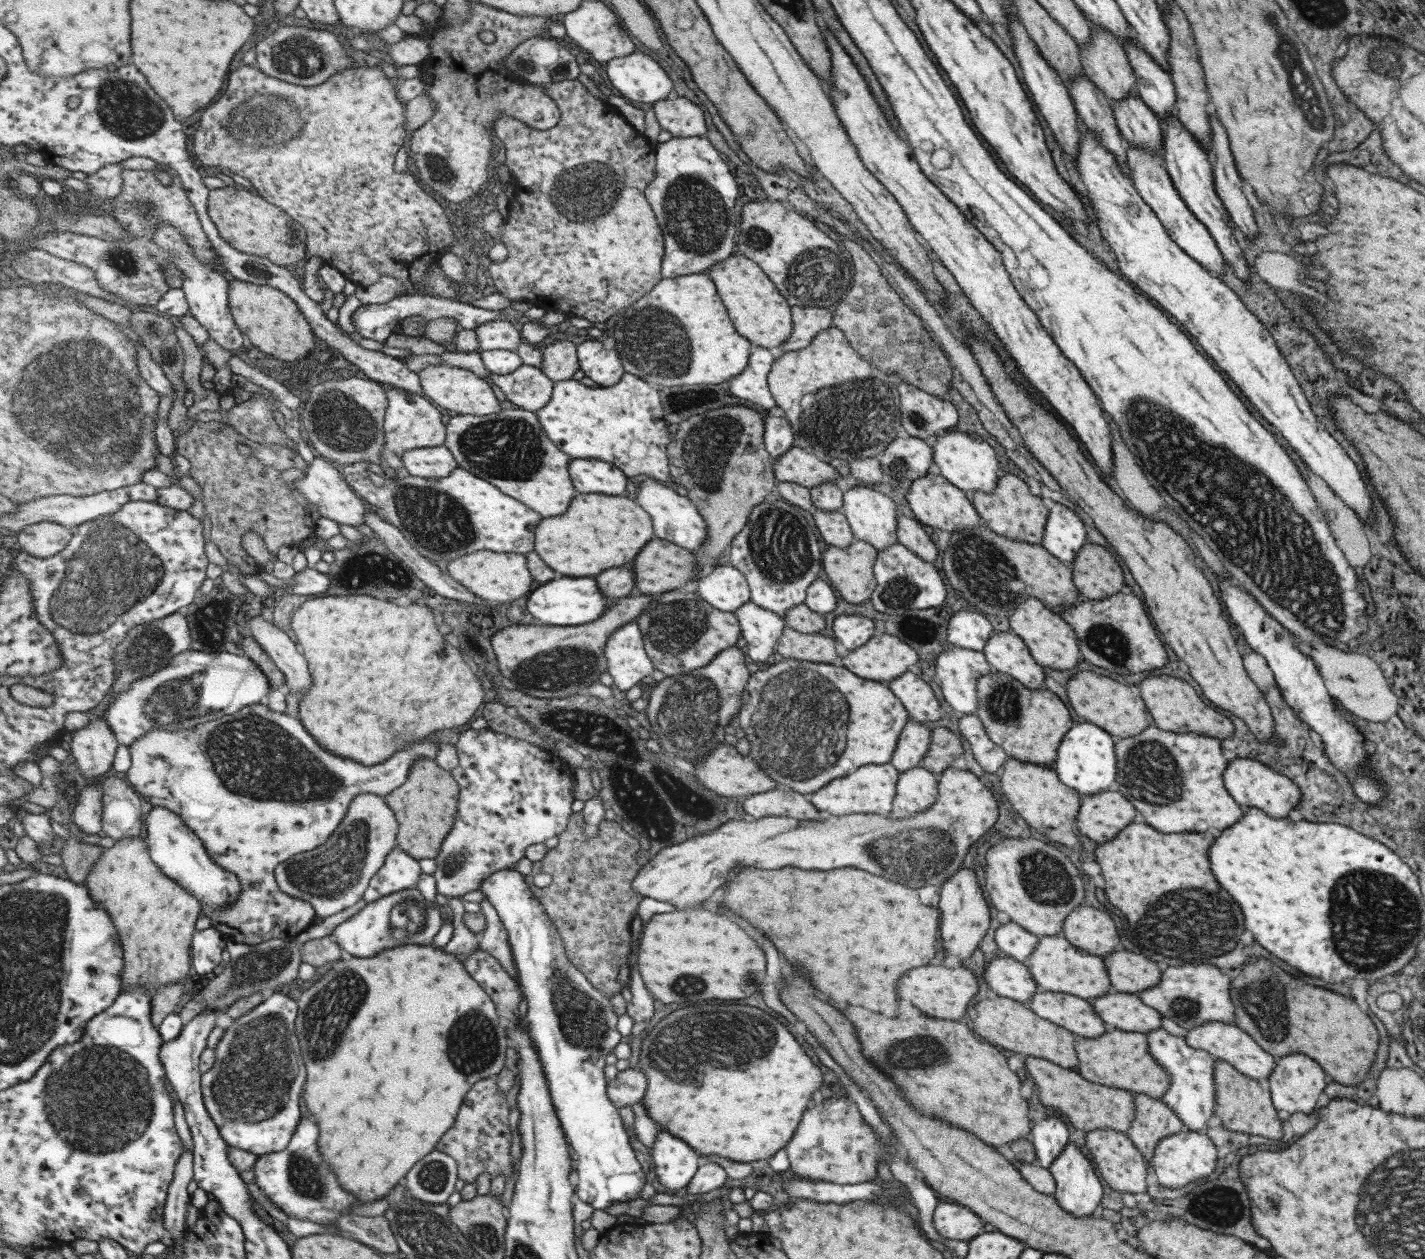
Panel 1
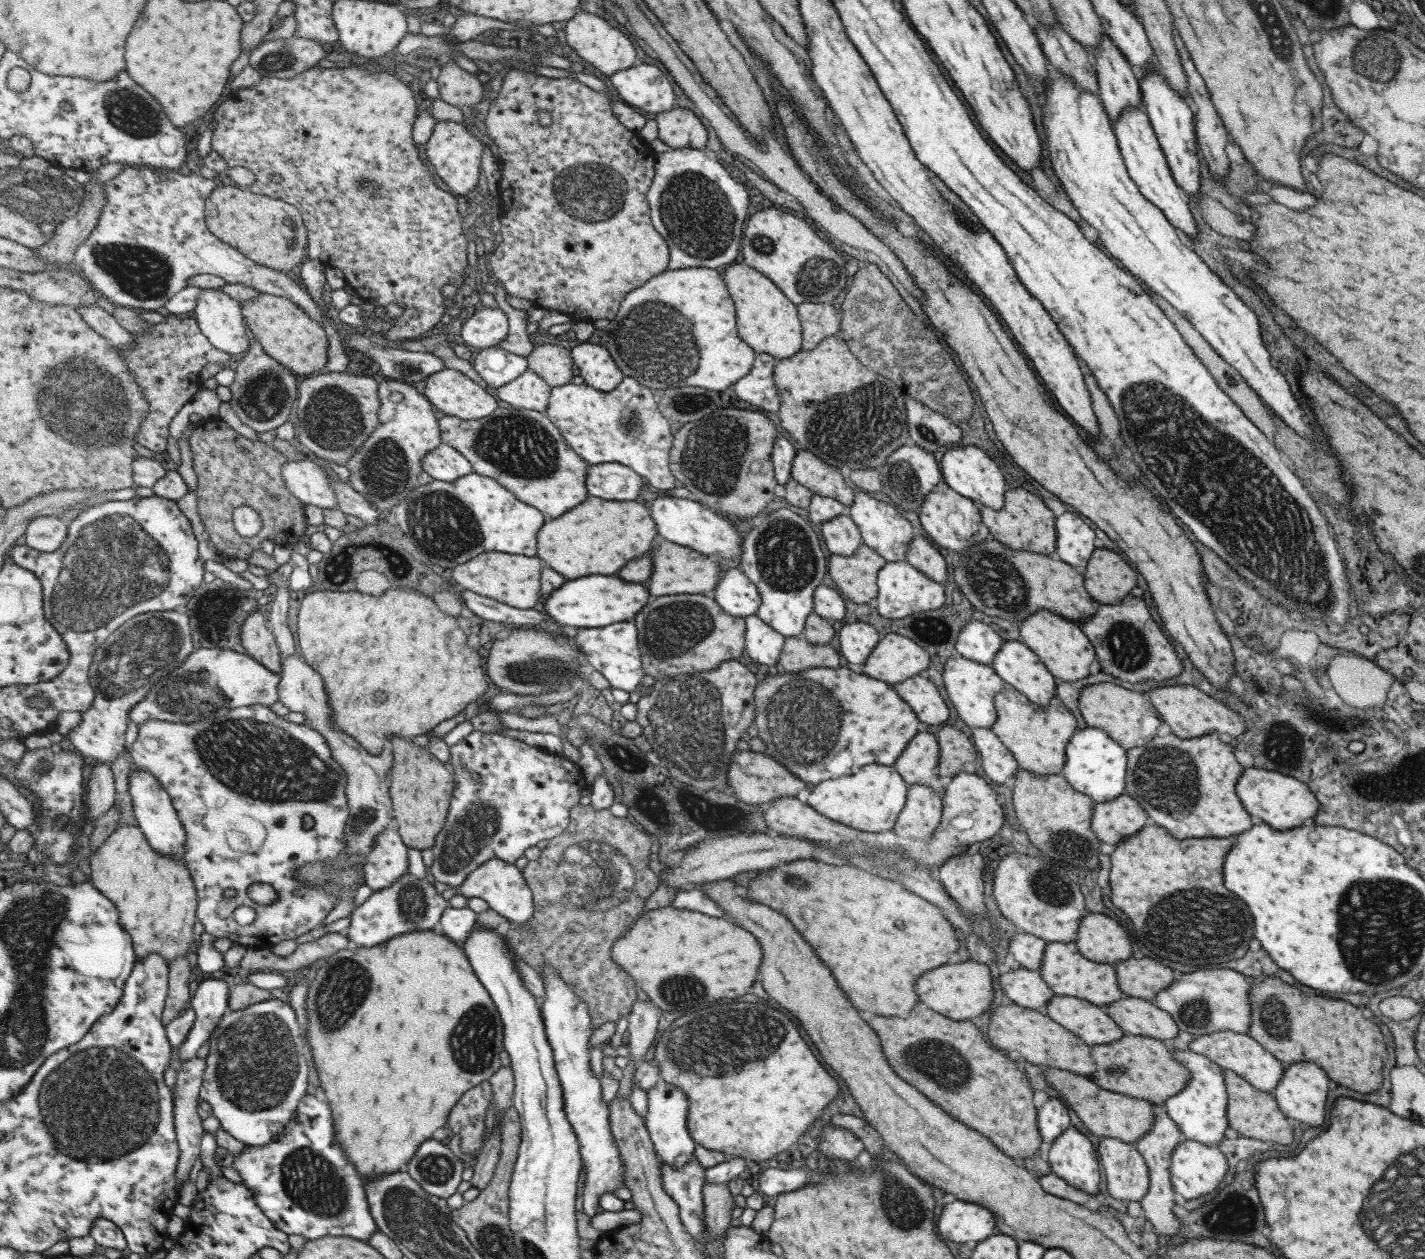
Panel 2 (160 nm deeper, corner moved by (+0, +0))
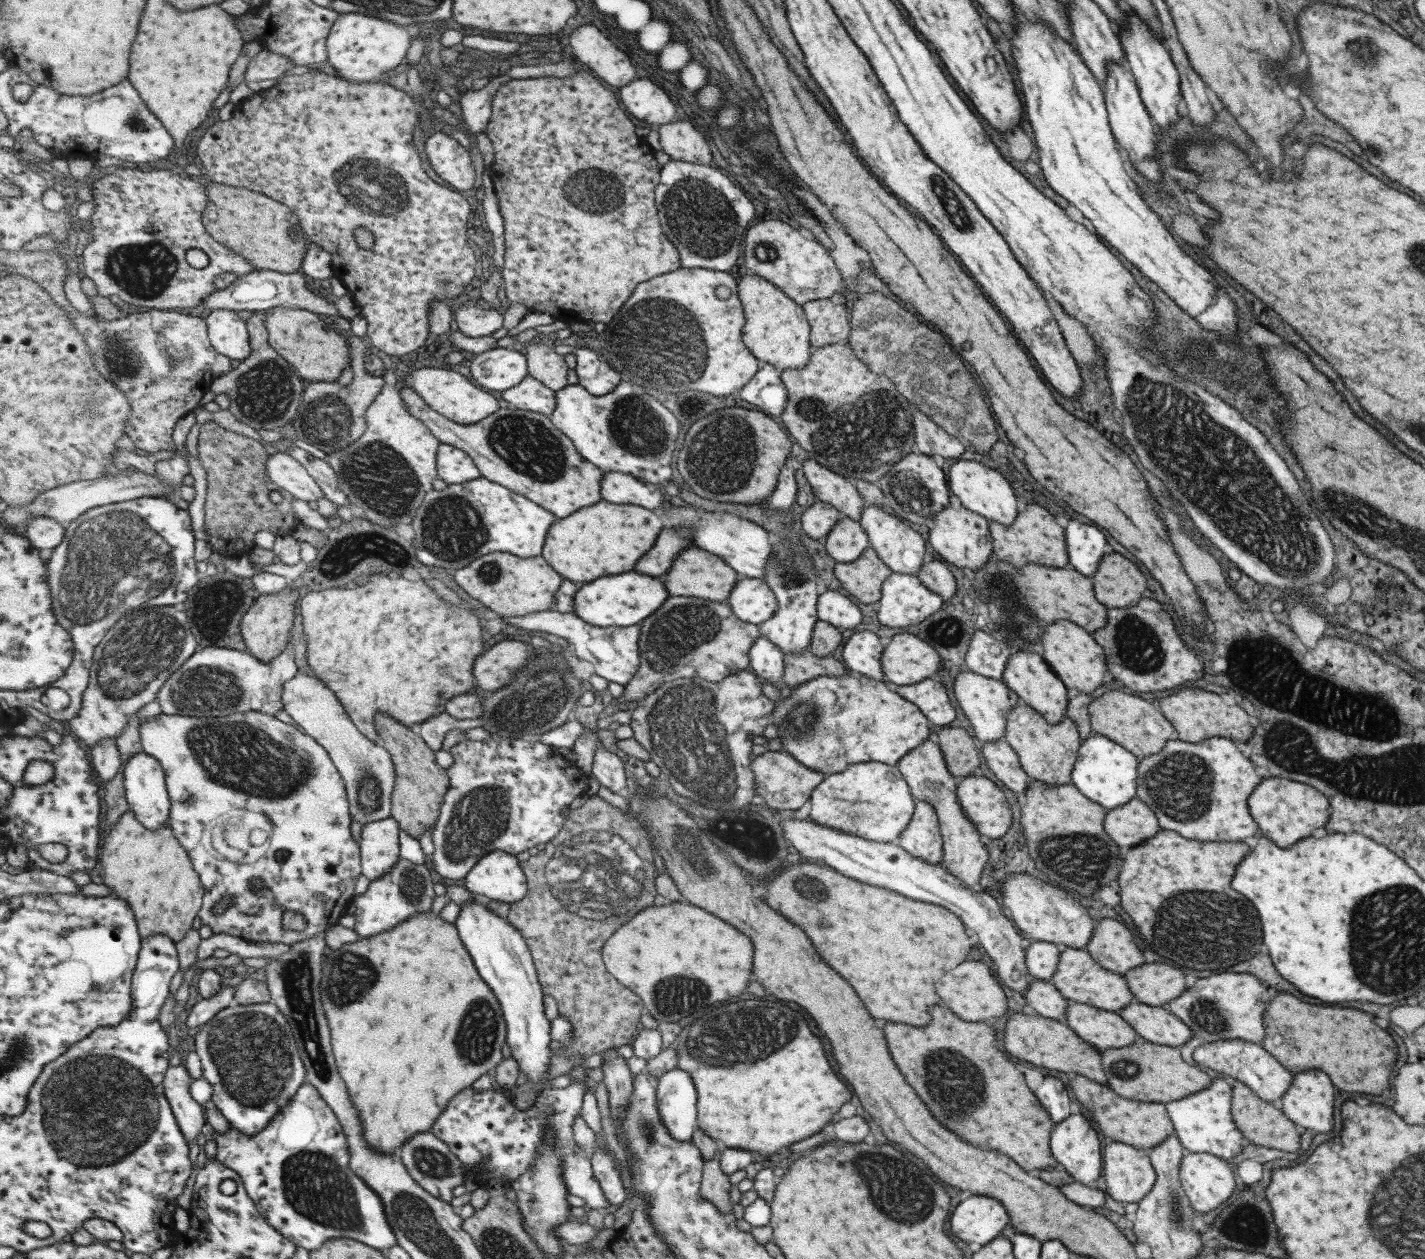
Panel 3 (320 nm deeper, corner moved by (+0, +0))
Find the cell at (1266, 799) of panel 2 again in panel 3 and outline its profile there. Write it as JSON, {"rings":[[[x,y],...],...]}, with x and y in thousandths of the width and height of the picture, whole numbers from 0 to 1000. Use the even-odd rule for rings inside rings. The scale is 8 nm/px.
{"rings":[[[886,617],[886,620],[881,624],[875,633],[875,639],[876,647],[881,653],[882,658],[885,659],[885,662],[889,664],[898,674],[905,674],[905,672],[907,672],[911,667],[917,666],[923,658],[929,658],[934,644],[928,631],[921,624],[898,617]]]}

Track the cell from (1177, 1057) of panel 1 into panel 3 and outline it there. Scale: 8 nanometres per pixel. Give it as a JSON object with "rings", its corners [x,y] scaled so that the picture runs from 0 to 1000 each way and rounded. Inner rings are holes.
{"rings":[[[851,857],[851,860],[839,869],[832,872],[818,875],[818,882],[822,891],[823,901],[834,915],[851,917],[860,922],[868,918],[871,910],[872,901],[867,896],[863,884],[863,872],[865,870],[863,858]]]}

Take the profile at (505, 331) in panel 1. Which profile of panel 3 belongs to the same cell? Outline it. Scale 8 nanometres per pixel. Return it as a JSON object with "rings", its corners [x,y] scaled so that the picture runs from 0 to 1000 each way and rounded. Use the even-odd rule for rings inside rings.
{"rings":[[[323,243],[320,247],[321,261],[332,268],[342,268],[353,261],[354,247],[339,245],[333,243]]]}

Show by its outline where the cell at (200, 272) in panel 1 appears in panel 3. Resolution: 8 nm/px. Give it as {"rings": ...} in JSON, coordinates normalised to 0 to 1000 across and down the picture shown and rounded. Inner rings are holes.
{"rings":[[[153,245],[143,248],[143,252],[147,263],[147,271],[154,281],[168,287],[176,283],[175,263],[167,247]]]}

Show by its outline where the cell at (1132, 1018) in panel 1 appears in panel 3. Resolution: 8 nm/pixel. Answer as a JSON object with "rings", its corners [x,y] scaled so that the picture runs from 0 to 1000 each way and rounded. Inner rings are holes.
{"rings":[[[795,794],[784,805],[794,815],[799,826],[827,832],[837,823],[836,818],[818,800],[804,799]]]}

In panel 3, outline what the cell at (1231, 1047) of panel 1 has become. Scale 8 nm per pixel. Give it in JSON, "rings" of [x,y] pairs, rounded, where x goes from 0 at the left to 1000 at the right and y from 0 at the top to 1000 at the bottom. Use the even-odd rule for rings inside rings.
{"rings":[[[869,825],[843,828],[837,835],[837,843],[839,844],[860,853],[862,858],[872,859],[882,872],[888,875],[893,875],[899,872],[900,868],[906,863],[906,853],[900,848],[893,839],[885,831],[879,828]]]}

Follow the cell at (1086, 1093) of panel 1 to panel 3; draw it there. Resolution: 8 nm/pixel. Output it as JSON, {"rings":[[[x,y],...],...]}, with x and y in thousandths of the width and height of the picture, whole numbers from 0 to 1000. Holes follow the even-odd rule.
{"rings":[[[751,854],[749,859],[749,863],[753,867],[753,871],[758,875],[760,880],[764,883],[764,890],[768,891],[771,899],[775,903],[778,903],[782,907],[805,913],[808,910],[812,910],[816,907],[821,901],[823,901],[823,894],[817,876],[799,875],[787,872],[778,863],[773,863],[759,854]]]}

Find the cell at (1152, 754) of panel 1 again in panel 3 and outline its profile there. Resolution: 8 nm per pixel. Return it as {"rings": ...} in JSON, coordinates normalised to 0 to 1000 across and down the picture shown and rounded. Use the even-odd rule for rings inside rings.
{"rings":[[[850,585],[843,591],[834,591],[827,588],[820,588],[812,599],[804,600],[799,604],[797,610],[796,634],[808,642],[813,656],[816,659],[823,659],[834,667],[843,669],[871,669],[881,662],[881,653],[875,645],[875,633],[886,620],[875,601],[868,596],[867,589],[862,586]]]}

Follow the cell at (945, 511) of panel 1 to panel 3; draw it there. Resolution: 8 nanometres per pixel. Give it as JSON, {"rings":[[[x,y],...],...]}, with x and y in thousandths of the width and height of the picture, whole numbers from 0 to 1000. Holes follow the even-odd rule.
{"rings":[[[662,402],[662,405],[655,409],[654,417],[651,421],[651,429],[655,438],[660,445],[672,451],[686,453],[696,440],[696,427],[693,421],[693,412],[687,411],[684,407],[674,403],[672,405]]]}

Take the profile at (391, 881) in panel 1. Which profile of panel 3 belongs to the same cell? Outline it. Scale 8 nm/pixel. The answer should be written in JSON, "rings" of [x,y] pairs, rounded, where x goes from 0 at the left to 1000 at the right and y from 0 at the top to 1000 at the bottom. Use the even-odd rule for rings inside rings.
{"rings":[[[275,648],[253,658],[254,693],[260,700],[270,697],[281,684],[281,656]]]}

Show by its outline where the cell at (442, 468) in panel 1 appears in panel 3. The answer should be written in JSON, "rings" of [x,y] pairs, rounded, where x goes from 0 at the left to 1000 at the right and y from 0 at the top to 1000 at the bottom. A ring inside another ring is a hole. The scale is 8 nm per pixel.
{"rings":[[[309,353],[307,357],[309,380],[315,385],[323,385],[338,378],[333,365],[322,355]]]}

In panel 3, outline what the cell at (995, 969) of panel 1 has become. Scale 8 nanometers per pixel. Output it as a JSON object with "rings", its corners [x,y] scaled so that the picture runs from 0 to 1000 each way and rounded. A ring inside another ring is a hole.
{"rings":[[[728,777],[724,778],[721,786],[715,795],[721,797],[731,808],[745,812],[747,800],[750,796],[743,790],[743,787],[736,779]]]}

